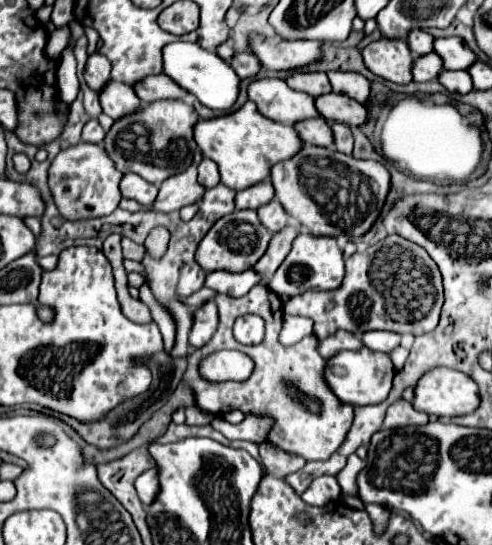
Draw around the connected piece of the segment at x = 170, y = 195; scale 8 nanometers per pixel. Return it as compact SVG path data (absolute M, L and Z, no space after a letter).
M192 165L186 171L172 175L170 179L166 179L160 185L158 199L150 209L152 211L164 211L164 213L178 211L186 205L198 203L204 193L206 193L206 189L196 181L196 173L194 173L194 165Z

